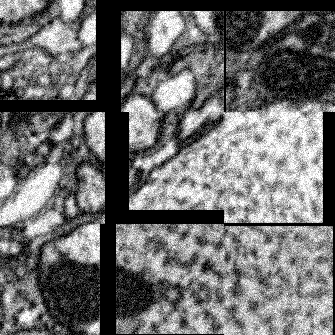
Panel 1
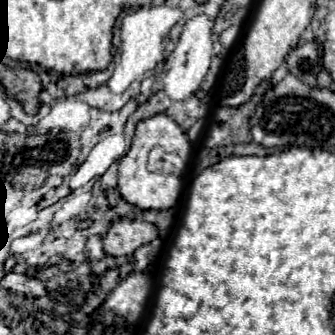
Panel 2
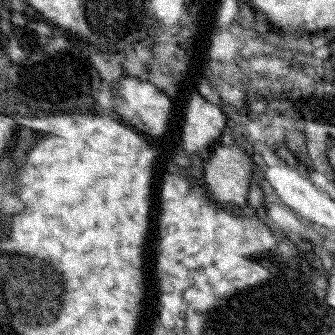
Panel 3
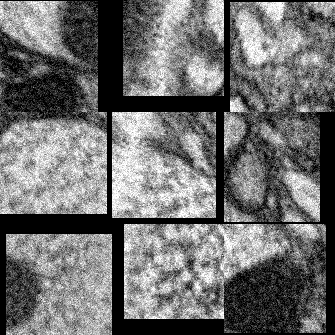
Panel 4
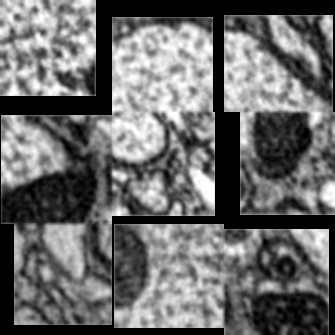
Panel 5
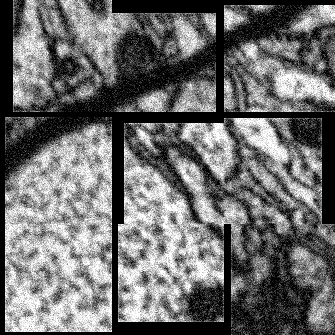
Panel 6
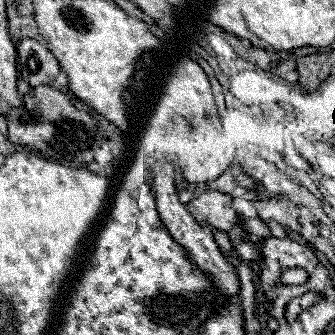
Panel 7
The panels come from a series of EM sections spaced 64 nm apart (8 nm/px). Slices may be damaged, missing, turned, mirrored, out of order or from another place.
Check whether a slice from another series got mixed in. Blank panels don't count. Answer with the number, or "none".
none

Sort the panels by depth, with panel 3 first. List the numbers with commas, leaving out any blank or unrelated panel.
3, 4, 1, 5, 2, 6, 7

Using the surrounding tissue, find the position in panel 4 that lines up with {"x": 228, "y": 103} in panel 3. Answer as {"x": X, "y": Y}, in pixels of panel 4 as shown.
{"x": 273, "y": 111}

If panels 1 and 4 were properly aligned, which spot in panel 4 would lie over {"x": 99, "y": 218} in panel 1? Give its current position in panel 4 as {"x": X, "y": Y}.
{"x": 243, "y": 216}

